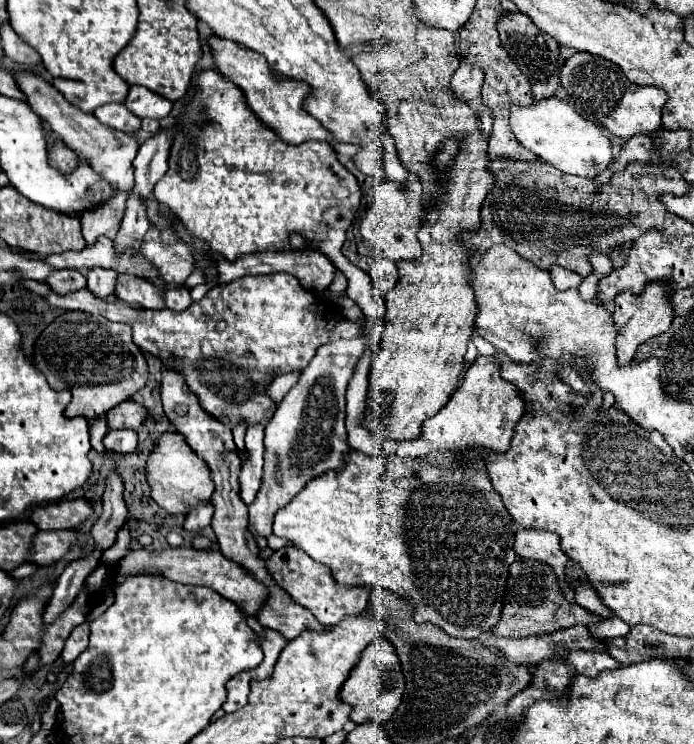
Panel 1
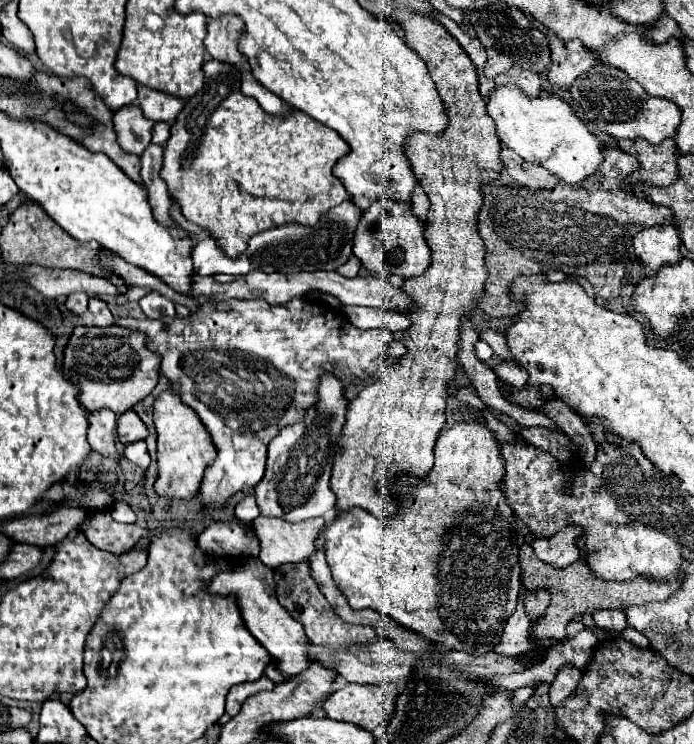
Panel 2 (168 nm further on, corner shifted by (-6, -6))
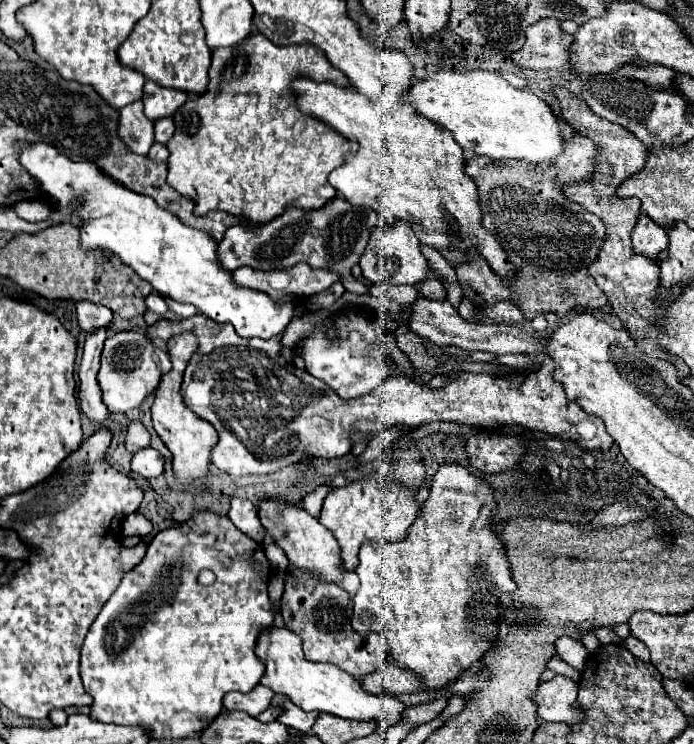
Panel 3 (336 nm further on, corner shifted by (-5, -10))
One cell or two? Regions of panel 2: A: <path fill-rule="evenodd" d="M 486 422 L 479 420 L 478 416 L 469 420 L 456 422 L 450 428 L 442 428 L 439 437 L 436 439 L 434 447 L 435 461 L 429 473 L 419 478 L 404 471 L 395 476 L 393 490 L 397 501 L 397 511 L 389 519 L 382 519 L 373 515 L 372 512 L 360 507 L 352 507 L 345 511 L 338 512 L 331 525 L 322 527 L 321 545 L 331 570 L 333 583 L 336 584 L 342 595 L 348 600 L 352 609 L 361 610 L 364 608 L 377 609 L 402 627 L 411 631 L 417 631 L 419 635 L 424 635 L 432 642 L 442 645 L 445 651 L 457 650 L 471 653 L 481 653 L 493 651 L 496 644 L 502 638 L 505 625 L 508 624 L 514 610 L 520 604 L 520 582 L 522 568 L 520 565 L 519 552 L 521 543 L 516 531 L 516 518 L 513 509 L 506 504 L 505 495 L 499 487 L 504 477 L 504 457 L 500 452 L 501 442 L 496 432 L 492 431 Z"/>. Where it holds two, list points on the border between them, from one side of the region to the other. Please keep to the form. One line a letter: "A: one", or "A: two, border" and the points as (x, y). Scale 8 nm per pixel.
A: one

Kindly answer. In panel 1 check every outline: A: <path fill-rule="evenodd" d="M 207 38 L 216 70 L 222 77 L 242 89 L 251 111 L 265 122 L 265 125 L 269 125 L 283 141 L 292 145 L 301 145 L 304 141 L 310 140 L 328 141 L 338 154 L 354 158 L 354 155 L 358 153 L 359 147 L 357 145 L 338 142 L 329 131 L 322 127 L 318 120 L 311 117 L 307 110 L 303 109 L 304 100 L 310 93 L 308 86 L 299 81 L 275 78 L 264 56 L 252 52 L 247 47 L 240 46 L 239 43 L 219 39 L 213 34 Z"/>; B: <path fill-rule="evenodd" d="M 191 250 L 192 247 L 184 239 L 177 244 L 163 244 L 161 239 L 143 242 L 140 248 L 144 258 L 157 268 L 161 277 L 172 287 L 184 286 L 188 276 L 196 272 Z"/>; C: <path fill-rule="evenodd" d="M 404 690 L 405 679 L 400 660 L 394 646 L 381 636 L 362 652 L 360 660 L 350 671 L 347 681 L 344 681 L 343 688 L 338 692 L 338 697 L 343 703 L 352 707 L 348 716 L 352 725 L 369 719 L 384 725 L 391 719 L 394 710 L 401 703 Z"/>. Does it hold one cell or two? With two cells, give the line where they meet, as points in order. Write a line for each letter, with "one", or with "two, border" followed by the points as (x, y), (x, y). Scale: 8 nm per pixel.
A: one
B: one
C: one

